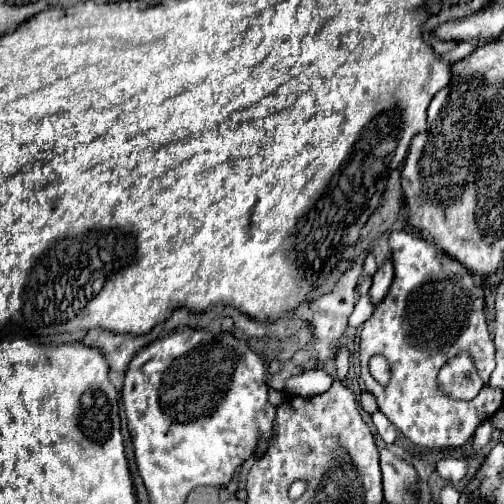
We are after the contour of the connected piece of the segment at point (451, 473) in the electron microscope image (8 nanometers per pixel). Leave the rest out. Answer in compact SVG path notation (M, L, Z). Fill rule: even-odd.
M446 458L446 460L438 462L438 474L450 484L460 482L466 476L466 470L468 470L468 460L466 458L458 458L458 460L456 458Z

